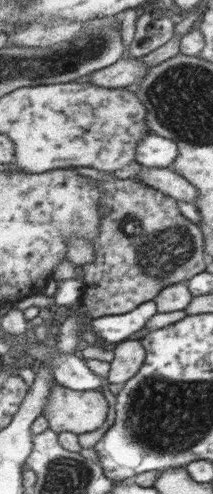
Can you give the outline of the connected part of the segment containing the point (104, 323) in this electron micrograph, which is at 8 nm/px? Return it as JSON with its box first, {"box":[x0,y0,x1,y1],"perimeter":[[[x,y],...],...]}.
{"box":[89,300,157,343],"perimeter":[[[153,300],[143,302],[131,312],[100,316],[90,321],[89,328],[105,343],[121,342],[131,338],[135,332],[142,330],[147,321],[157,314]]]}

